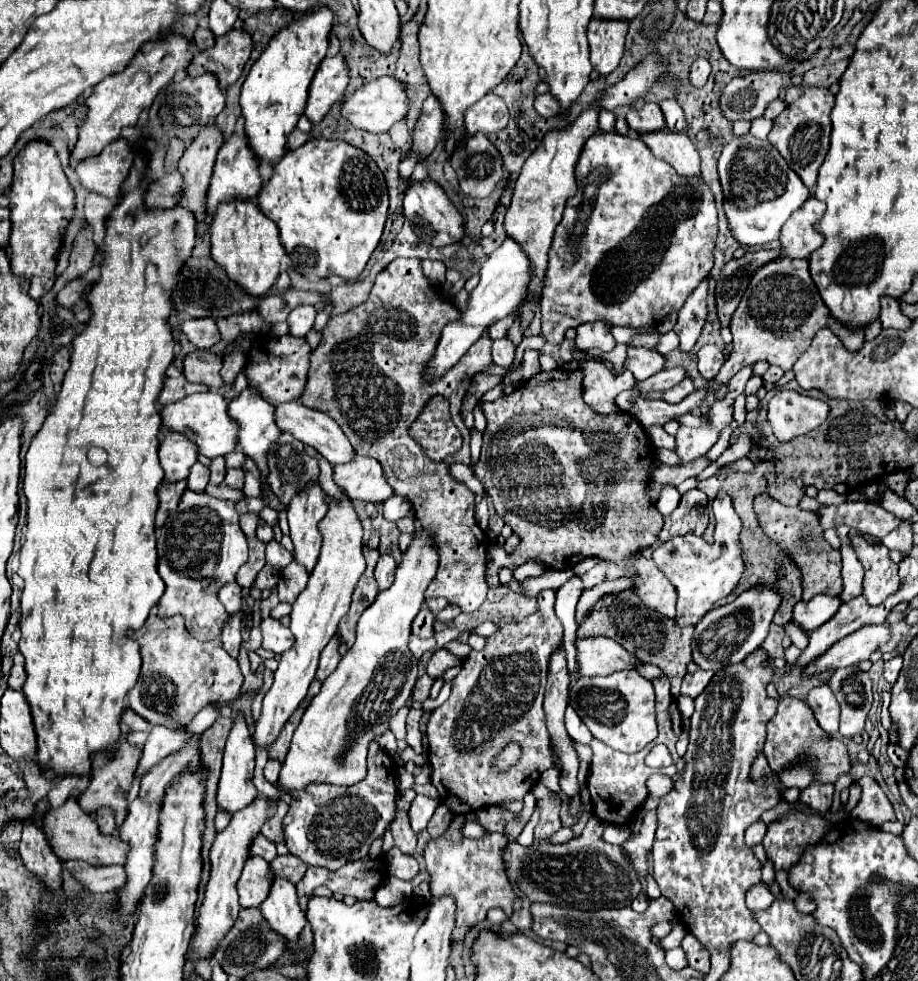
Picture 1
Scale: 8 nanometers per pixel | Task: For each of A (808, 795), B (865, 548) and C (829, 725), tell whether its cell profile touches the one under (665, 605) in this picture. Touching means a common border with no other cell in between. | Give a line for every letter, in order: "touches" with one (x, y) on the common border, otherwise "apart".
A: apart
B: apart
C: apart

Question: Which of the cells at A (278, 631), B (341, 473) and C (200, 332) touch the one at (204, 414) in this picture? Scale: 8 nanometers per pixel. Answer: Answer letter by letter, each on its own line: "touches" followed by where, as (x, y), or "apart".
A: apart
B: apart
C: apart

